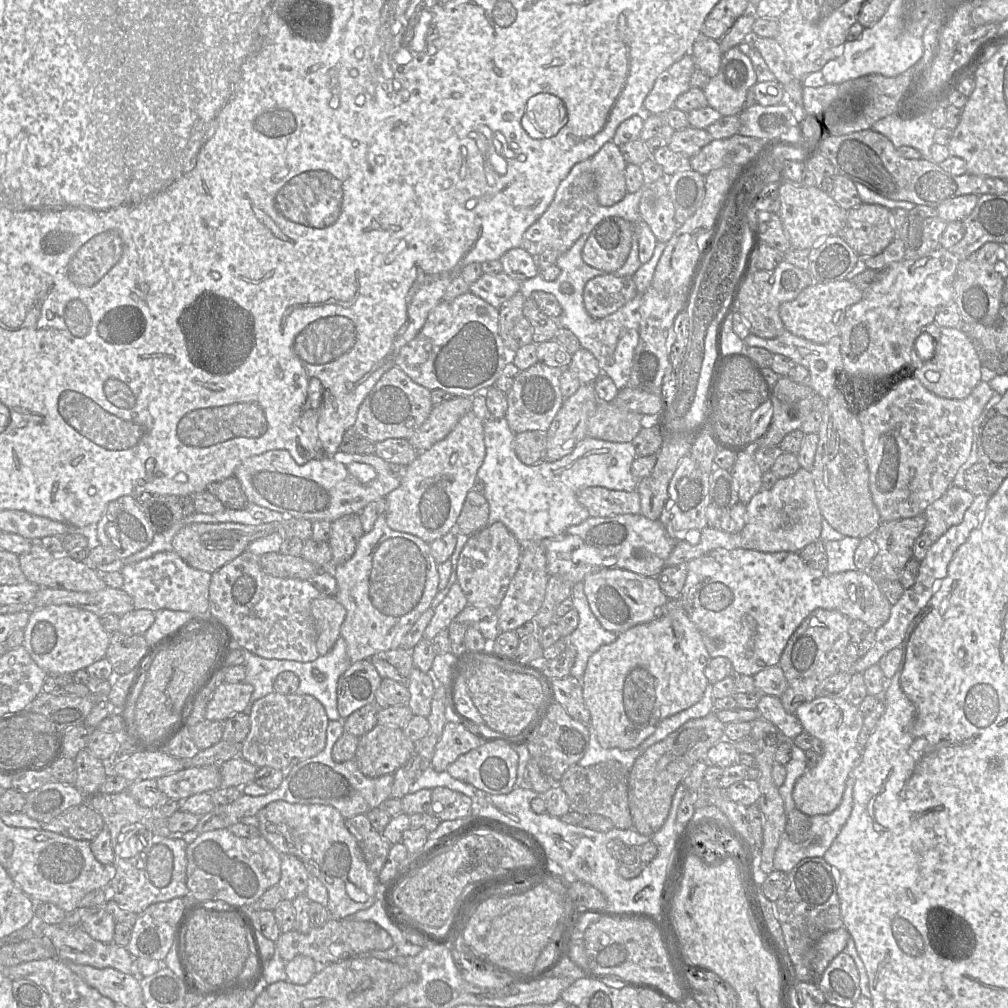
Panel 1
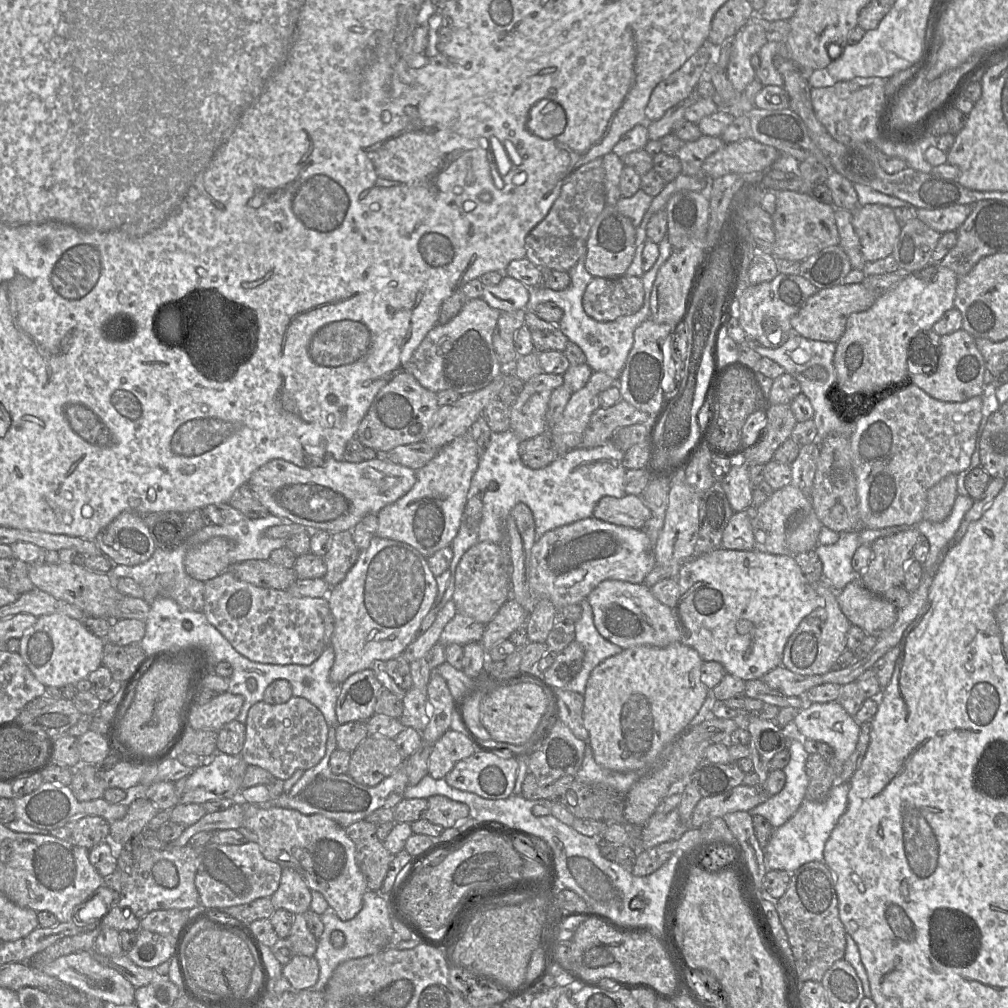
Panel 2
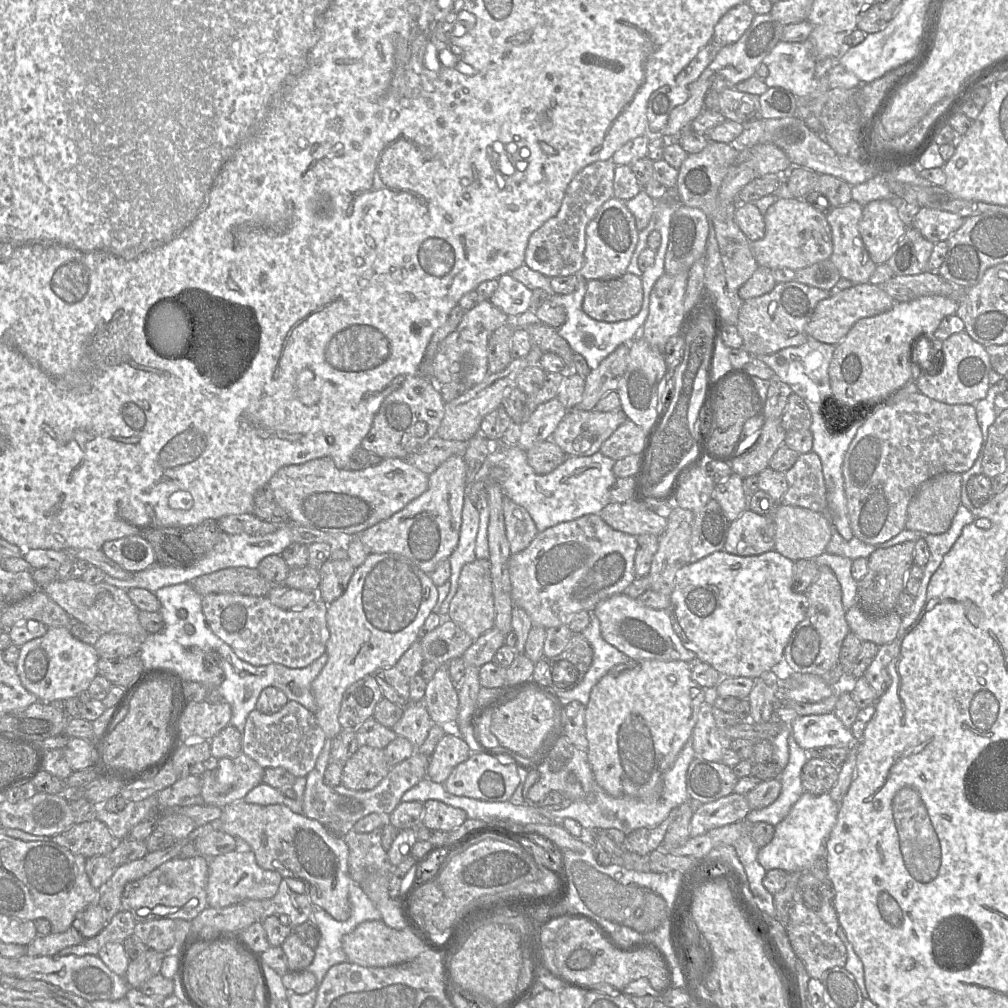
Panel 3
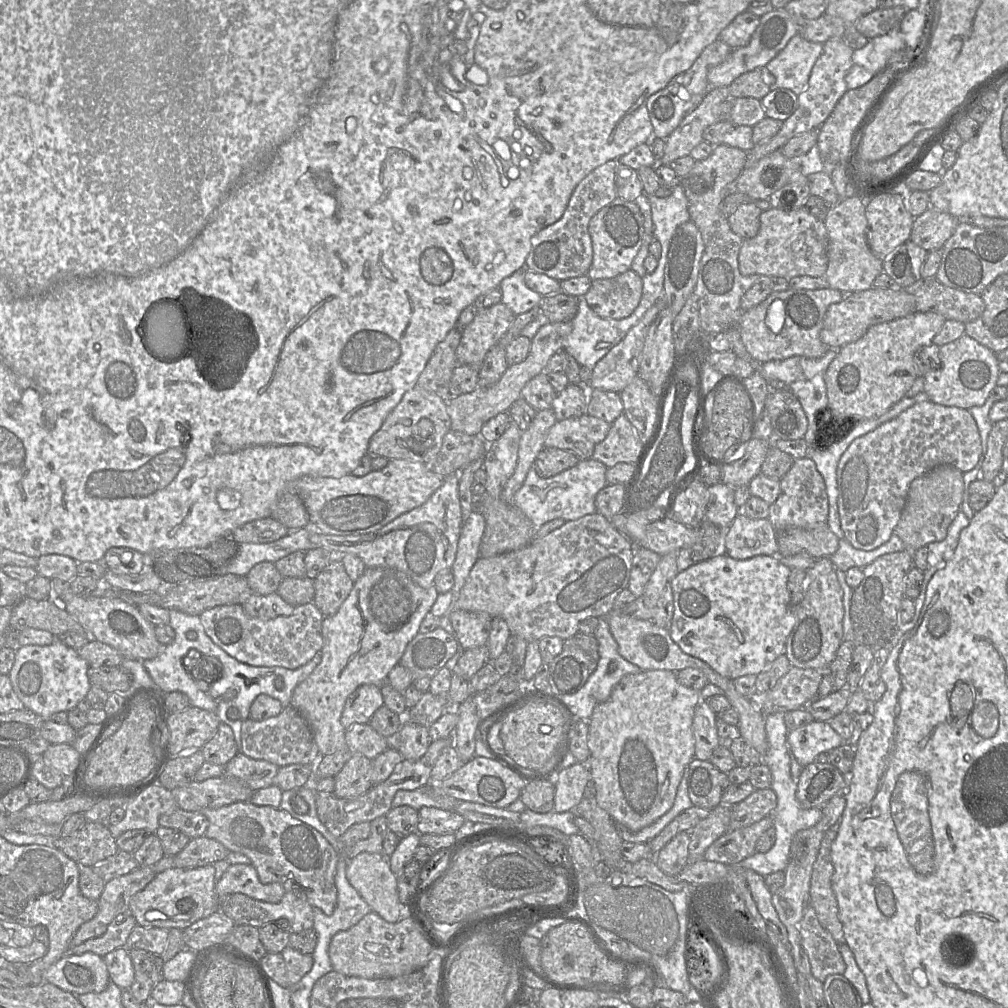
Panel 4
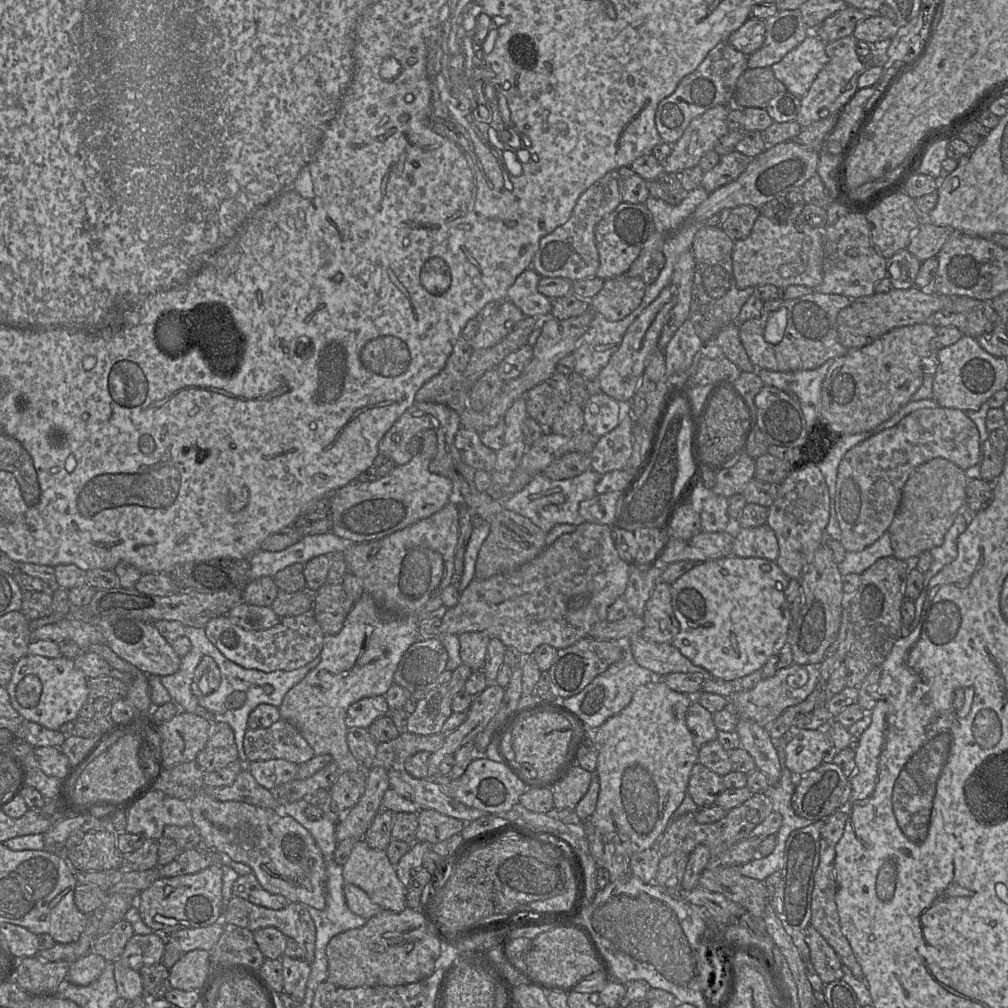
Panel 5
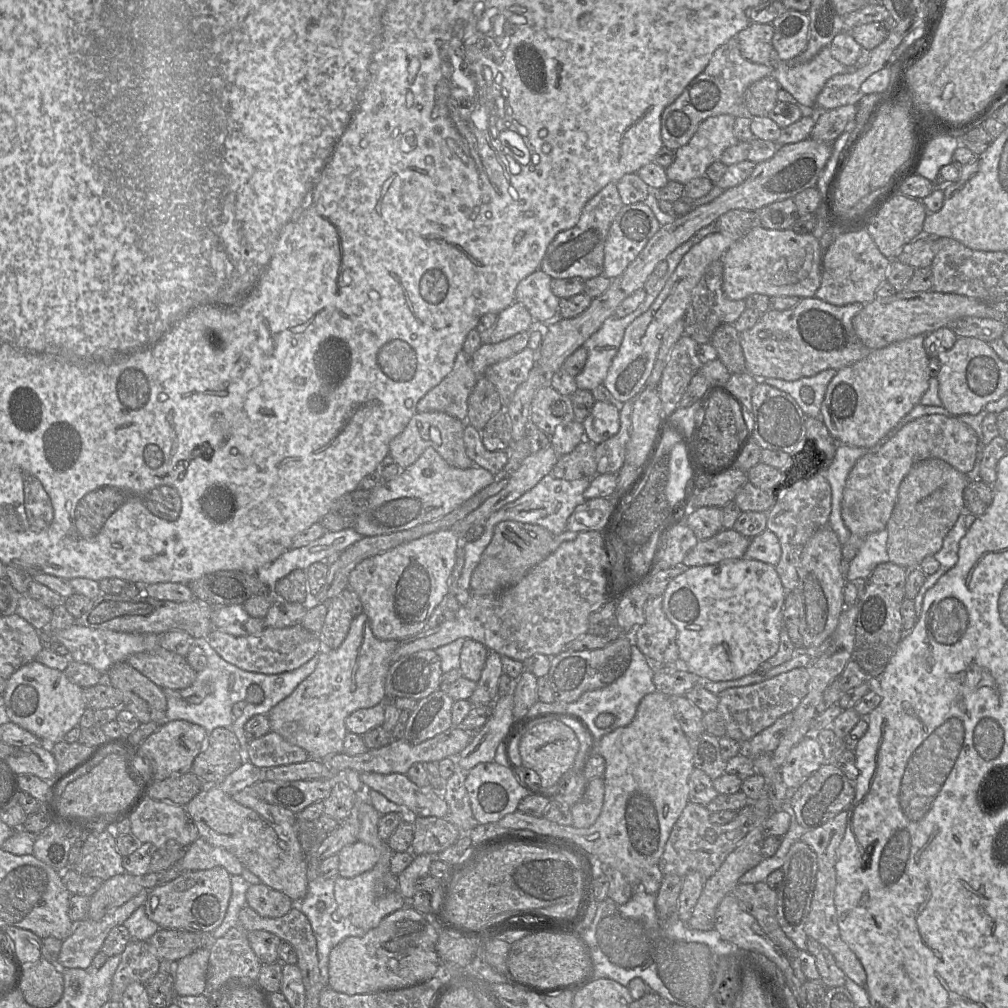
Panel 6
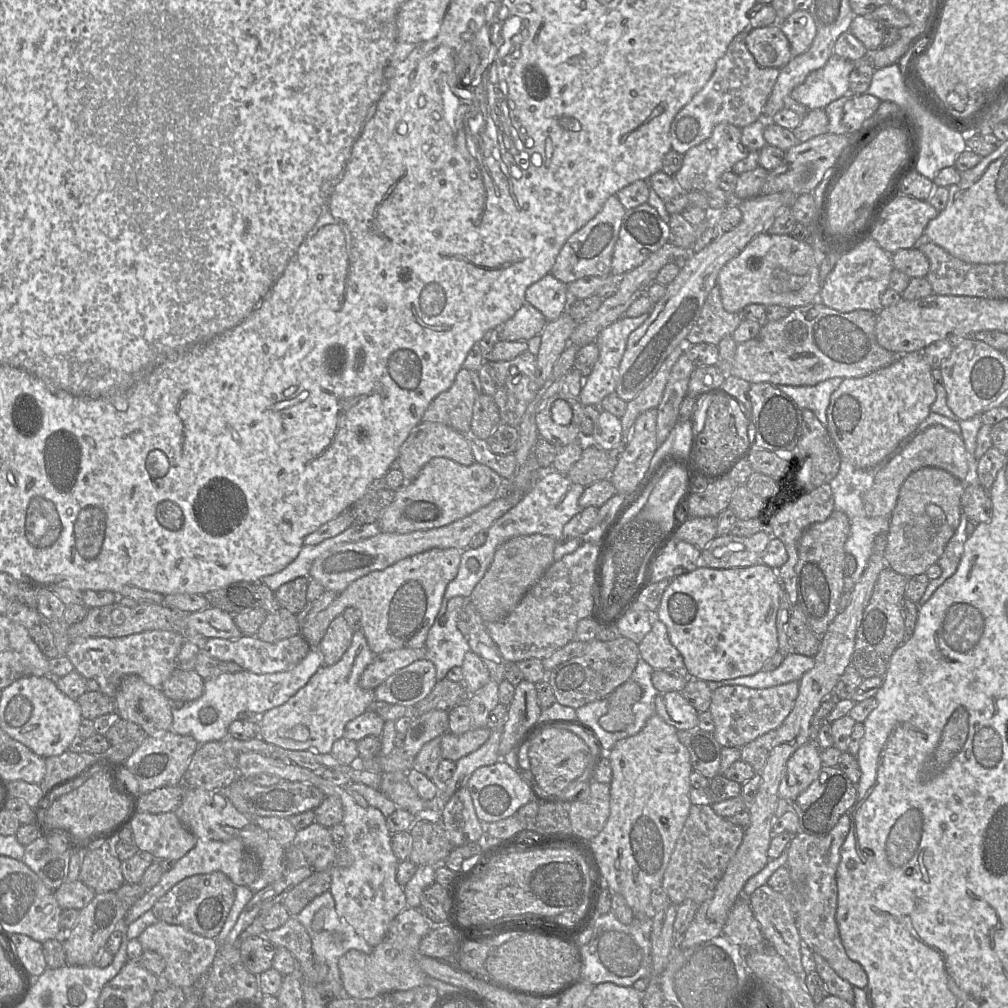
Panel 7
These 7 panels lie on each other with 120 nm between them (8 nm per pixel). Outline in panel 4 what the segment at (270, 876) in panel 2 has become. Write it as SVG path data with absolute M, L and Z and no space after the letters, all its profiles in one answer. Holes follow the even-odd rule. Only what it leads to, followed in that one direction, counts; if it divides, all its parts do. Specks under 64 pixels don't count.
M230 864L215 889L218 897L242 893L267 903L278 903L285 894L281 883L261 883L252 864Z

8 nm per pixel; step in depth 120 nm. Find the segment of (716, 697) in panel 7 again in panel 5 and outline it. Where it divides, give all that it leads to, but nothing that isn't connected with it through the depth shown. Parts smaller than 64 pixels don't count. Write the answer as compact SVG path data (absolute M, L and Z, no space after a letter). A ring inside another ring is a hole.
M793 663L789 667L779 670L774 676L761 679L749 690L733 692L728 697L728 704L738 718L751 720L765 727L779 717L784 710L804 701L816 688L819 677L819 665Z

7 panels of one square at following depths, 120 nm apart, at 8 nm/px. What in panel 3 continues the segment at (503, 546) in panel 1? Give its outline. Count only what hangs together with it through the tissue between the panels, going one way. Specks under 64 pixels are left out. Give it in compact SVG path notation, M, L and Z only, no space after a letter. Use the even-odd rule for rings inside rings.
M475 559L460 572L457 591L450 602L448 618L466 632L472 640L494 627L495 608L489 559Z

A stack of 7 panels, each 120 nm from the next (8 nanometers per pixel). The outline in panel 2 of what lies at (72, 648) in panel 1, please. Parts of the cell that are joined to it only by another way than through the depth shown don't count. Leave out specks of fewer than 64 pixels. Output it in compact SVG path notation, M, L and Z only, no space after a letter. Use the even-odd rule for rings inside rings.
M62 613L44 614L20 639L20 655L32 674L45 686L76 685L101 664L105 639L91 633L84 624Z

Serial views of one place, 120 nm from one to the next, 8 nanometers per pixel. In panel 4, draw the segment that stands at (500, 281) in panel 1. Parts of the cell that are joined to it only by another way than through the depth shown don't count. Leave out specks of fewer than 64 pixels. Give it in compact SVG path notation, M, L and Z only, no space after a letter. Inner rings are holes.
M517 270L504 278L499 285L502 294L501 302L516 316L540 305L543 299L542 295L526 285L524 279L526 270Z

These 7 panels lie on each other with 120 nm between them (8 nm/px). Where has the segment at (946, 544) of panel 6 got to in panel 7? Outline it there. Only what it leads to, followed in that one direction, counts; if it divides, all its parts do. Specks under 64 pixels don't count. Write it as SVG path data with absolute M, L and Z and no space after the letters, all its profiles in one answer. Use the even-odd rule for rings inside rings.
M962 511L960 516L960 524L953 537L947 543L942 556L937 562L941 567L941 575L938 578L929 581L929 584L923 596L917 603L918 611L919 606L924 605L932 596L932 594L937 590L937 588L941 586L946 579L948 579L956 572L957 567L960 563L961 556L963 554L964 543L968 539L966 533L967 523L968 517Z

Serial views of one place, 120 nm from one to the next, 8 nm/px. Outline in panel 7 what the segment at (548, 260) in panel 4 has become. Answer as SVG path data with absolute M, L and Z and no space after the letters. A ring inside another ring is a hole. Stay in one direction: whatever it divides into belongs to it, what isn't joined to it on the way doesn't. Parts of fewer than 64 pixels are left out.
M617 195L610 196L600 211L567 239L555 260L550 274L566 285L584 276L607 277L610 275L612 255L619 237L625 211L626 209Z

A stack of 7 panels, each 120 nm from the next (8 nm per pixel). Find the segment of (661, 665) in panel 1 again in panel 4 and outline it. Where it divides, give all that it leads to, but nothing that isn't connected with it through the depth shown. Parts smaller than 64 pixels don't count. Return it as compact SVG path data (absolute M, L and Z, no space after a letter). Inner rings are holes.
M647 670L637 674L625 675L613 688L609 698L594 708L589 719L588 748L590 750L590 758L587 767L591 772L591 779L595 785L597 803L618 826L623 826L632 832L637 832L653 824L672 808L683 774L690 762L695 758L693 718L696 706L700 702L700 693L680 684L676 673L670 670Z

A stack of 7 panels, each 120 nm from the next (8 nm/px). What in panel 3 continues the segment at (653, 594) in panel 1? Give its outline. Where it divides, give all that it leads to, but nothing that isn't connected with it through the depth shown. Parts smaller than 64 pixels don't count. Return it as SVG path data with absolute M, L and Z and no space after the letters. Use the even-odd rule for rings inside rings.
M622 593L600 601L594 613L600 622L602 638L632 660L681 660L689 664L701 662L694 652L683 646L674 631L670 610L646 607L637 599Z

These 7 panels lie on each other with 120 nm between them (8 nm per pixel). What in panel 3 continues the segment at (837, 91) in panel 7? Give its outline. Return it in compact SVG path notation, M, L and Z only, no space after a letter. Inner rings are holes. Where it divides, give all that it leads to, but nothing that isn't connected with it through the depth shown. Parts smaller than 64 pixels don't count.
M779 41L762 63L769 71L764 79L768 87L789 90L797 98L815 89L816 61L807 43Z

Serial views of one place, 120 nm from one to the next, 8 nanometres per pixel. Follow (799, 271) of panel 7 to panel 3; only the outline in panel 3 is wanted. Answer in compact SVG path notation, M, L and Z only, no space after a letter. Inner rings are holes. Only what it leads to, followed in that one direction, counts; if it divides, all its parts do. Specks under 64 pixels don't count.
M778 198L763 215L765 236L750 242L750 249L759 266L770 269L789 268L794 271L830 259L833 252L832 230L826 214L803 199Z

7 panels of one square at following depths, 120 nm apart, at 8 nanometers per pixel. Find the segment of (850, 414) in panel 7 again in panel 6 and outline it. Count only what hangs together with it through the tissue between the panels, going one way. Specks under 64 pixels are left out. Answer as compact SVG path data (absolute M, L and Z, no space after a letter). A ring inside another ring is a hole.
M917 335L872 350L867 357L839 369L829 382L821 404L820 418L838 444L871 448L892 430L915 406L929 387L929 357L924 348L926 335Z

